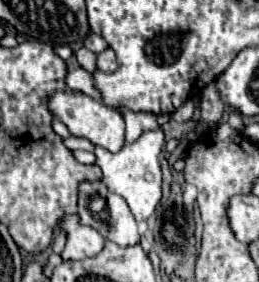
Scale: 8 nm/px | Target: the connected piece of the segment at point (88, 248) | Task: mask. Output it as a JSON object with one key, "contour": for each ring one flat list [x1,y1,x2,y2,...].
{"contour":[[65,215,59,225,61,225,63,233,67,235,67,243,61,253,63,259,95,257,103,249,105,239,99,235,99,231,93,231,93,227,85,227,71,215]]}

